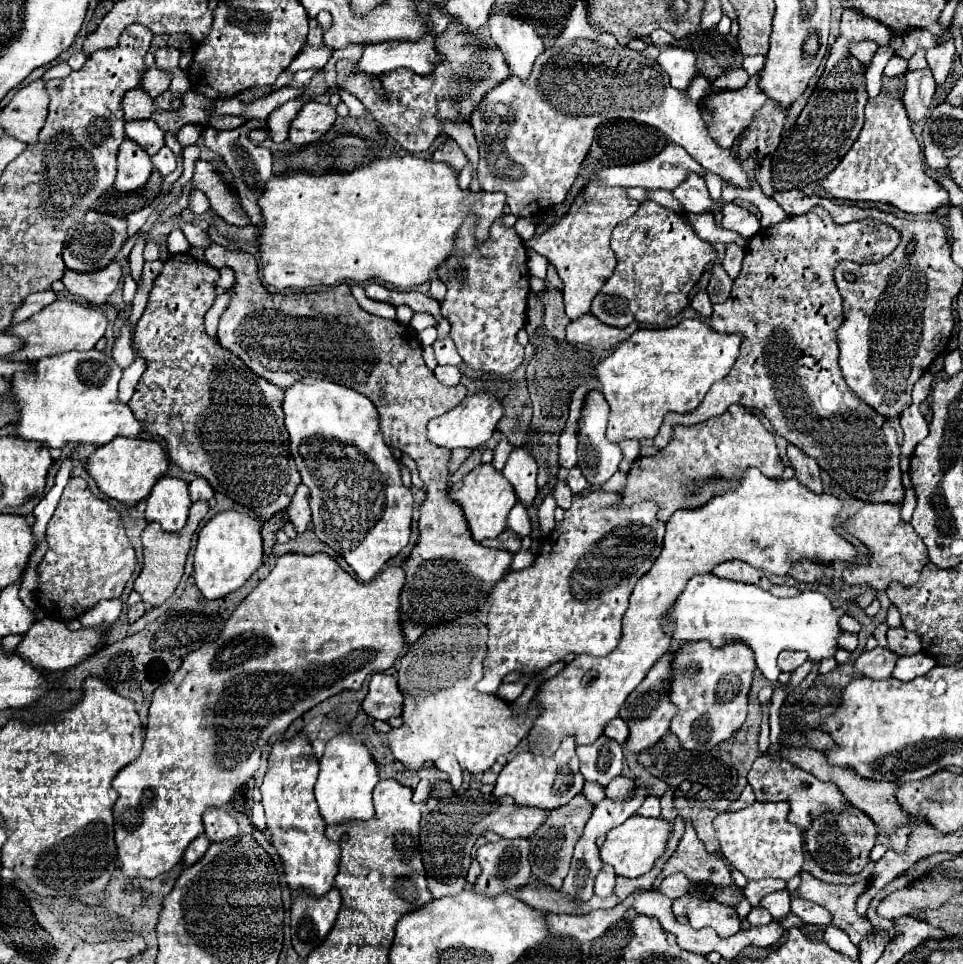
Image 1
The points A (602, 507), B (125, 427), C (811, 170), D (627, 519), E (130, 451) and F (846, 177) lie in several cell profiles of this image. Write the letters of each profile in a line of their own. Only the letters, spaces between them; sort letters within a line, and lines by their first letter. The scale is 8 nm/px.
A D
B
C
E
F

